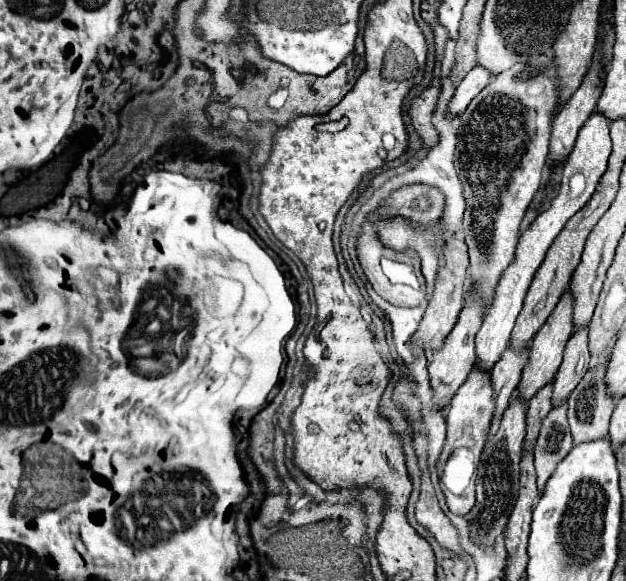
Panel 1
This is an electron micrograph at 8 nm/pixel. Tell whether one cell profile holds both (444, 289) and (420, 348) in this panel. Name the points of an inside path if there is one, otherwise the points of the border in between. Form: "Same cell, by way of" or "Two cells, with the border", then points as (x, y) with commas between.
Same cell, by way of (433, 319)

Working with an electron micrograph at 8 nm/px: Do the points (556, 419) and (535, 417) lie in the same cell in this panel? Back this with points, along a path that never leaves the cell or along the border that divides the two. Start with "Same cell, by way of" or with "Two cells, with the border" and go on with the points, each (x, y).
Two cells, with the border (533, 452), (541, 431), (543, 420), (547, 417), (547, 414), (549, 414), (549, 412), (552, 410), (552, 407)

